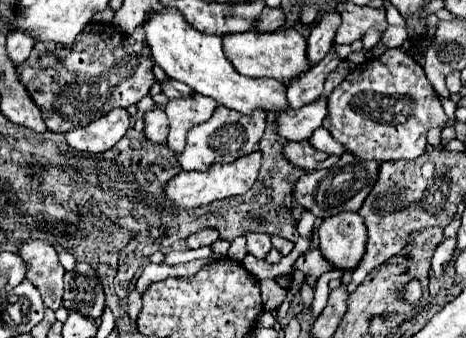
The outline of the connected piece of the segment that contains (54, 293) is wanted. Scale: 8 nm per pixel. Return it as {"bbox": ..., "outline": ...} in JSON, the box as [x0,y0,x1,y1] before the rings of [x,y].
{"bbox":[19,240,65,310],"outline":[[[29,240],[21,246],[19,254],[29,264],[27,278],[39,288],[45,306],[57,310],[63,302],[65,268],[57,258],[55,248],[43,240]]]}

